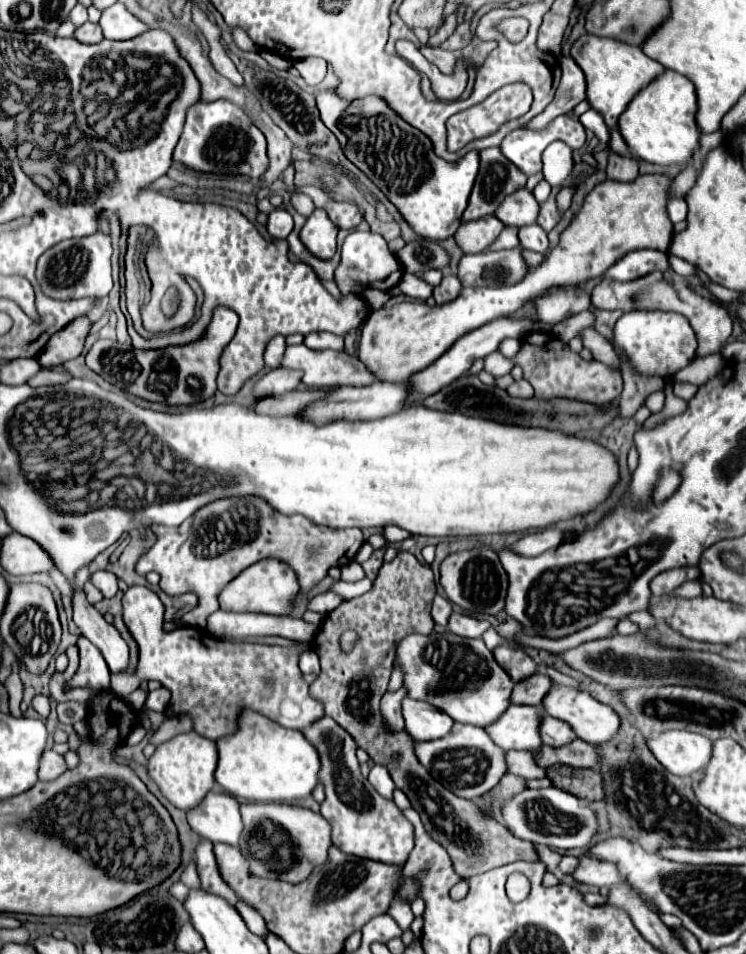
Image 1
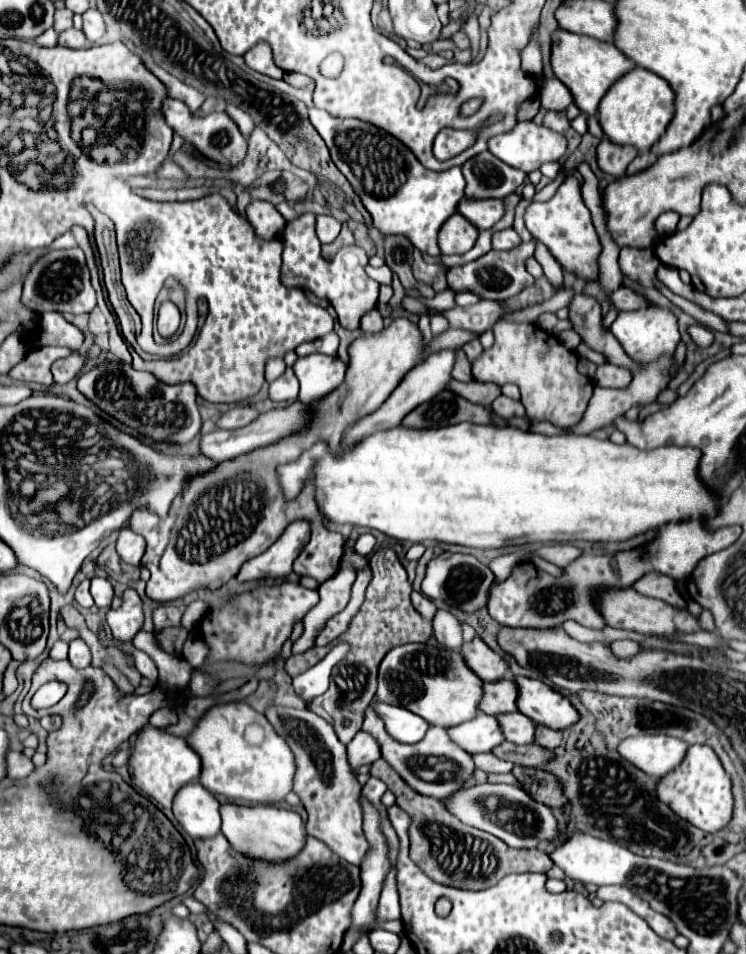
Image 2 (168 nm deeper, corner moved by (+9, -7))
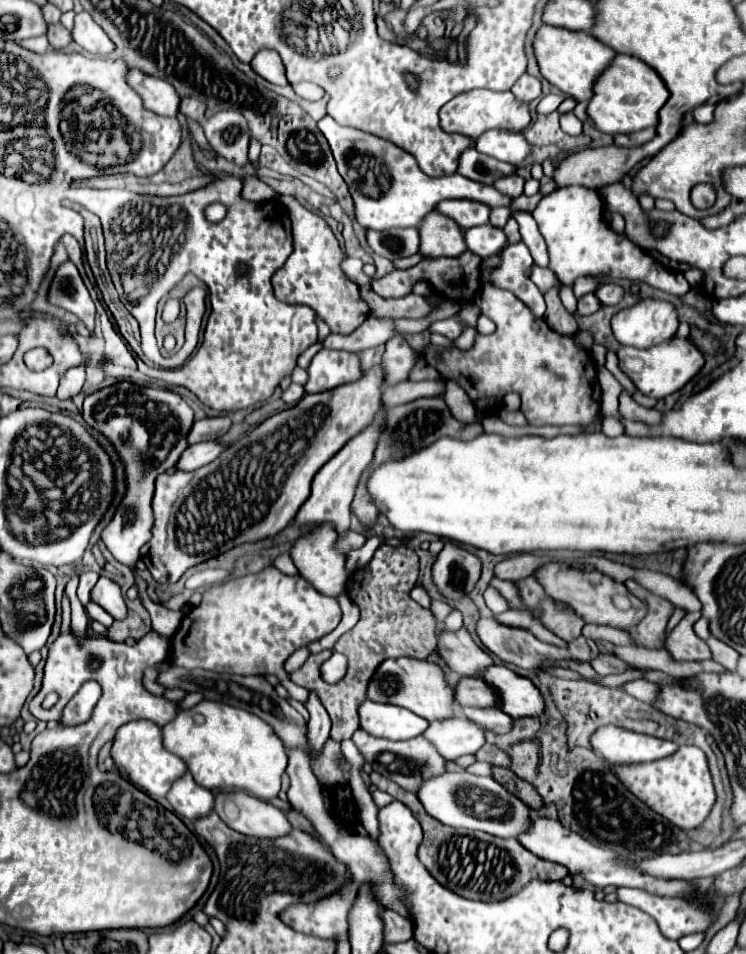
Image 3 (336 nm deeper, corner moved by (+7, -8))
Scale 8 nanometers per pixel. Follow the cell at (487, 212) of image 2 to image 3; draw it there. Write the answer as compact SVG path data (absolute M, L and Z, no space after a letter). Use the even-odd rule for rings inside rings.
M449 199L443 201L437 207L439 213L455 219L455 223L459 223L459 227L463 229L471 229L477 225L483 225L489 221L491 215L491 207L479 201L471 201L471 199Z

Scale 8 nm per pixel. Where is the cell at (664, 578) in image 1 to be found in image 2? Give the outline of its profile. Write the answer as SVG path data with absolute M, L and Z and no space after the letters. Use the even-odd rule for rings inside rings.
M649 572L645 574L643 578L637 580L637 584L633 584L633 588L637 592L641 592L643 596L649 596L649 598L659 598L675 608L687 608L685 600L679 596L679 592L675 590L675 582L673 578L665 576L665 574L659 574L659 572Z

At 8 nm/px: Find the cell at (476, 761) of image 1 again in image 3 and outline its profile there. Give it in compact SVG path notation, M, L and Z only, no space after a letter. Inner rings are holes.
M357 729L353 733L353 743L359 747L359 751L367 759L367 763L373 765L373 771L389 777L399 787L403 787L407 791L413 791L413 793L419 791L423 781L427 781L435 775L443 775L447 771L445 757L439 755L439 751L433 747L433 743L423 739L423 735L419 735L415 739L409 739L409 741L389 741L389 739L373 737L363 729ZM379 757L383 757L383 759L379 759Z

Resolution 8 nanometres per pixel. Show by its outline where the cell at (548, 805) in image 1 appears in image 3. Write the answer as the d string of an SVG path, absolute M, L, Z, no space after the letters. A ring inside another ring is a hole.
M447 773L447 775L439 775L435 779L429 779L427 783L423 783L423 787L419 789L417 793L419 801L423 803L425 811L439 819L441 823L449 825L449 827L465 827L465 829L475 829L475 831L485 831L489 835L497 835L497 837L503 837L503 839L517 839L519 835L527 833L533 819L531 815L535 815L535 811L525 805L519 797L511 795L501 783L497 783L493 777L477 777L477 775L471 775L471 773Z

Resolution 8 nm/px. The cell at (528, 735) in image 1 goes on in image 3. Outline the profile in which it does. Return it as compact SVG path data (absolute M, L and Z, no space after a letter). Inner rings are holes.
M467 717L429 723L429 729L423 735L431 739L431 743L435 743L437 751L445 755L447 761L455 761L461 755L475 753L487 743L485 729Z

